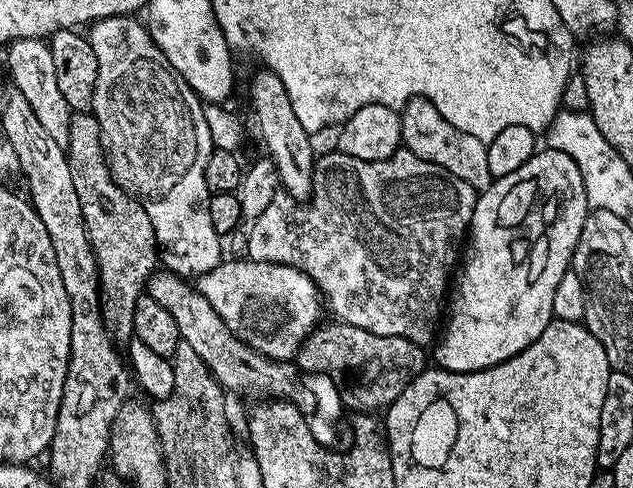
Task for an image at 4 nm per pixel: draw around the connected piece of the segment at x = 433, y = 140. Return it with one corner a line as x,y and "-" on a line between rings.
414,97
412,101
405,102
400,115
404,148
419,155
419,159
427,163
435,163
451,171
451,175
471,183
473,189
480,191
489,188
491,178
488,173
489,151
486,142
475,139
475,135
467,135
467,131
459,131
459,127
447,123
447,119
439,115
432,101
423,97

